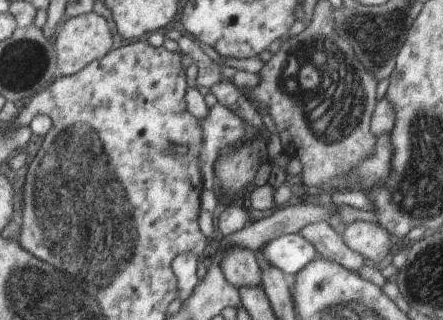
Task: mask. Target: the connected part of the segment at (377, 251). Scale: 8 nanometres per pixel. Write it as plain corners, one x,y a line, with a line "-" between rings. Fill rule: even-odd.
355,220
345,228
342,240
350,250
364,256
367,262
376,264
382,262
392,248
390,235
381,224

